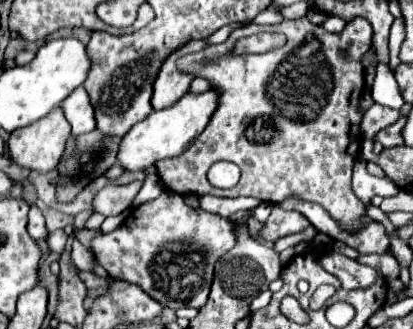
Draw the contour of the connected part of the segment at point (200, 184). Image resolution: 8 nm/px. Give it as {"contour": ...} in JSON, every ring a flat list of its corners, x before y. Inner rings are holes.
{"contour":[[298,18,298,20,284,20,280,24,274,24,272,28,274,32,286,34,288,42,282,48,270,50,266,54,246,54,246,56,230,54,230,48,238,38,256,34,256,24,250,24,234,30,230,38,222,44,216,46,210,44,200,52,192,52,178,58,176,68,180,72,200,76,210,82,210,86,218,92,218,106,212,112,204,132,180,156,156,162,158,176,162,184,176,194,198,194,198,196,212,194,226,198,254,196,270,204,276,204,290,194,300,194,300,198,318,202,322,208,326,208,330,216,340,222,344,230,356,232,362,228,360,216,364,216,364,206,354,196,350,188,350,178,362,142,360,136,362,114,358,112,358,100,364,90,364,66,360,64,360,58,372,44,372,26,368,24,366,18,354,18,344,26,340,34,330,34,324,32,324,28,312,24,308,18],[340,50,348,50,346,62,340,58],[204,58,218,58,218,62,204,66,202,64],[218,160,230,160,238,164,238,168,242,170,240,182,230,190,216,188,206,178,210,166]]}

